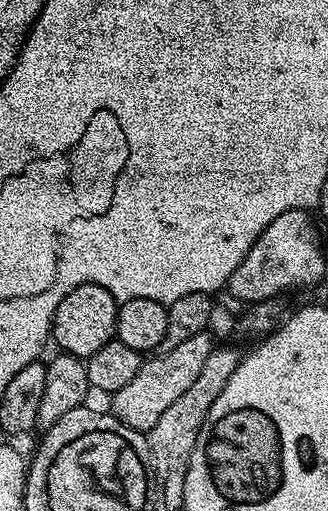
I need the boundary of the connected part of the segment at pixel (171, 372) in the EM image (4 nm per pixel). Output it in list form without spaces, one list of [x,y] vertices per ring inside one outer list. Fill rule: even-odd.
[[[205,331],[193,335],[192,338],[186,339],[186,343],[174,347],[174,351],[157,352],[141,360],[138,375],[134,375],[134,379],[130,379],[126,387],[111,394],[110,412],[112,416],[118,418],[126,427],[145,435],[148,434],[154,427],[154,423],[158,423],[162,411],[166,411],[166,407],[170,407],[170,403],[175,403],[194,384],[194,379],[198,379],[202,366],[206,364],[206,359],[210,359],[214,348],[210,334],[211,332]]]

